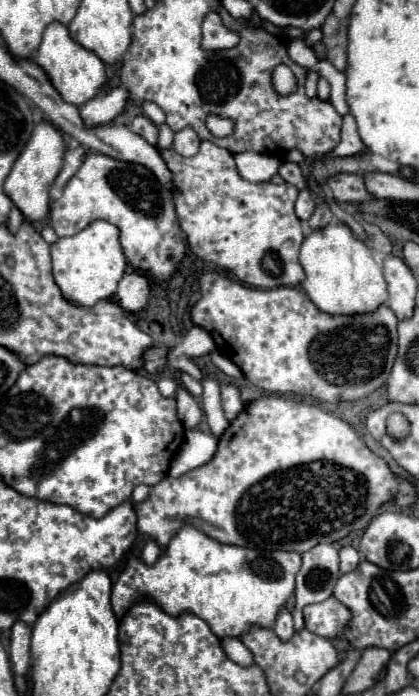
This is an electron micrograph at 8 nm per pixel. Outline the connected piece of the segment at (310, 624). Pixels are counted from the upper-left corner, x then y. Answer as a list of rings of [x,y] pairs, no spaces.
[[[334,596],[326,598],[324,602],[304,606],[302,612],[304,612],[306,630],[322,638],[342,638],[352,618],[352,612]]]

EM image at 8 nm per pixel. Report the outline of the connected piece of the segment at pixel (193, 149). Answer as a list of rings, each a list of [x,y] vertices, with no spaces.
[[[186,128],[186,130],[180,130],[174,134],[174,150],[180,154],[180,156],[194,156],[198,152],[198,146],[200,146],[200,138],[194,130]]]

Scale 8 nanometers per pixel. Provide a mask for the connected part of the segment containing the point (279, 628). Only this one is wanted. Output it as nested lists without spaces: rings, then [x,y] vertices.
[[[282,608],[280,616],[278,616],[278,620],[276,620],[276,624],[274,624],[274,632],[276,632],[276,636],[278,636],[282,642],[288,642],[288,640],[294,636],[292,614],[290,614],[286,608]]]

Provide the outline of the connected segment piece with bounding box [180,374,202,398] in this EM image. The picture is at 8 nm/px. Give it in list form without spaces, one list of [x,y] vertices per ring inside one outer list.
[[[182,374],[180,378],[182,378],[184,388],[186,388],[192,396],[196,396],[196,398],[200,398],[200,396],[202,396],[202,384],[200,384],[198,380],[194,380],[194,378],[192,378],[192,376],[188,376],[188,374]]]

